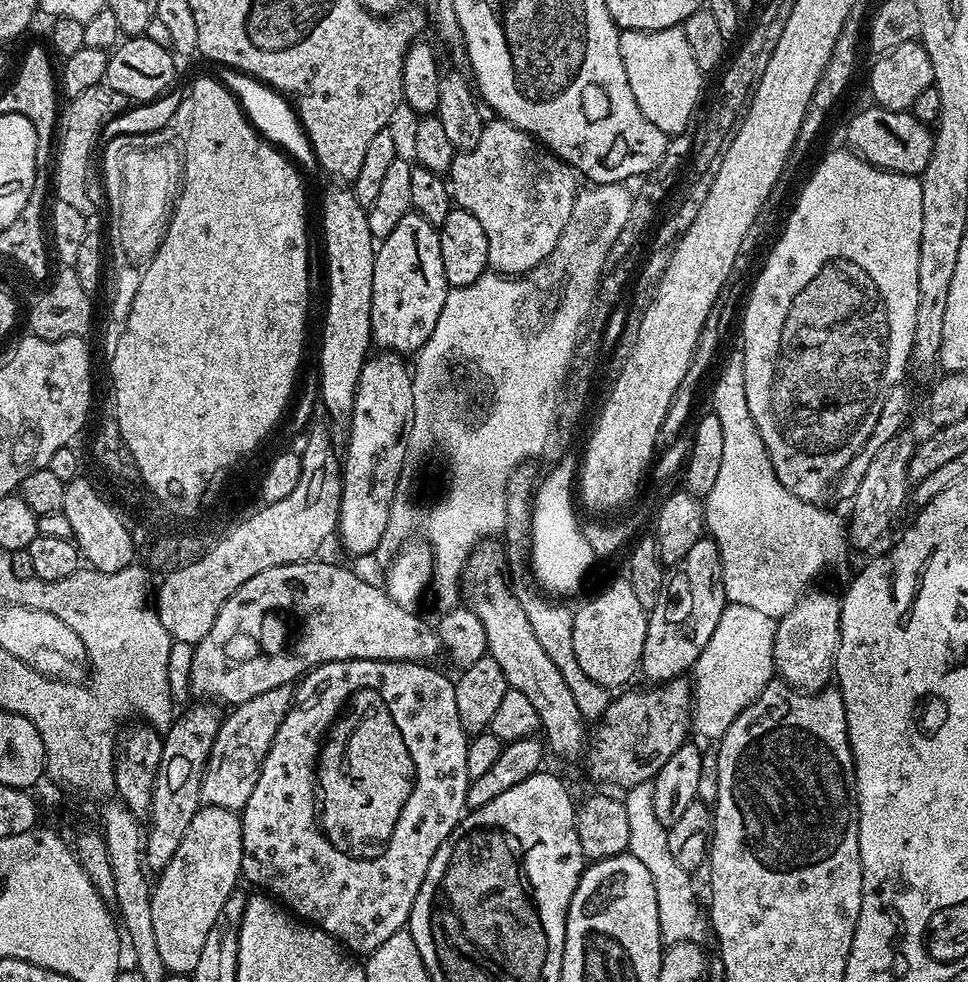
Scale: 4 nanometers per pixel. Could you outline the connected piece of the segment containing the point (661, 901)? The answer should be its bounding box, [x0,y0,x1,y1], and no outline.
[623,783,700,945]

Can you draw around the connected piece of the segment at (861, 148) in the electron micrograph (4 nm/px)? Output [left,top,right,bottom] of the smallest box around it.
[847,106,936,177]

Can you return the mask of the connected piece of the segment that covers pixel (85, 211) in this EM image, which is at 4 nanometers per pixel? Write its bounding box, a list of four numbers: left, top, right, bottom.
[54,84,130,217]

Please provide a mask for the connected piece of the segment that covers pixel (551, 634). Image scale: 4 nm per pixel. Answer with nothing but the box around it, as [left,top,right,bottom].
[502,462,610,722]

